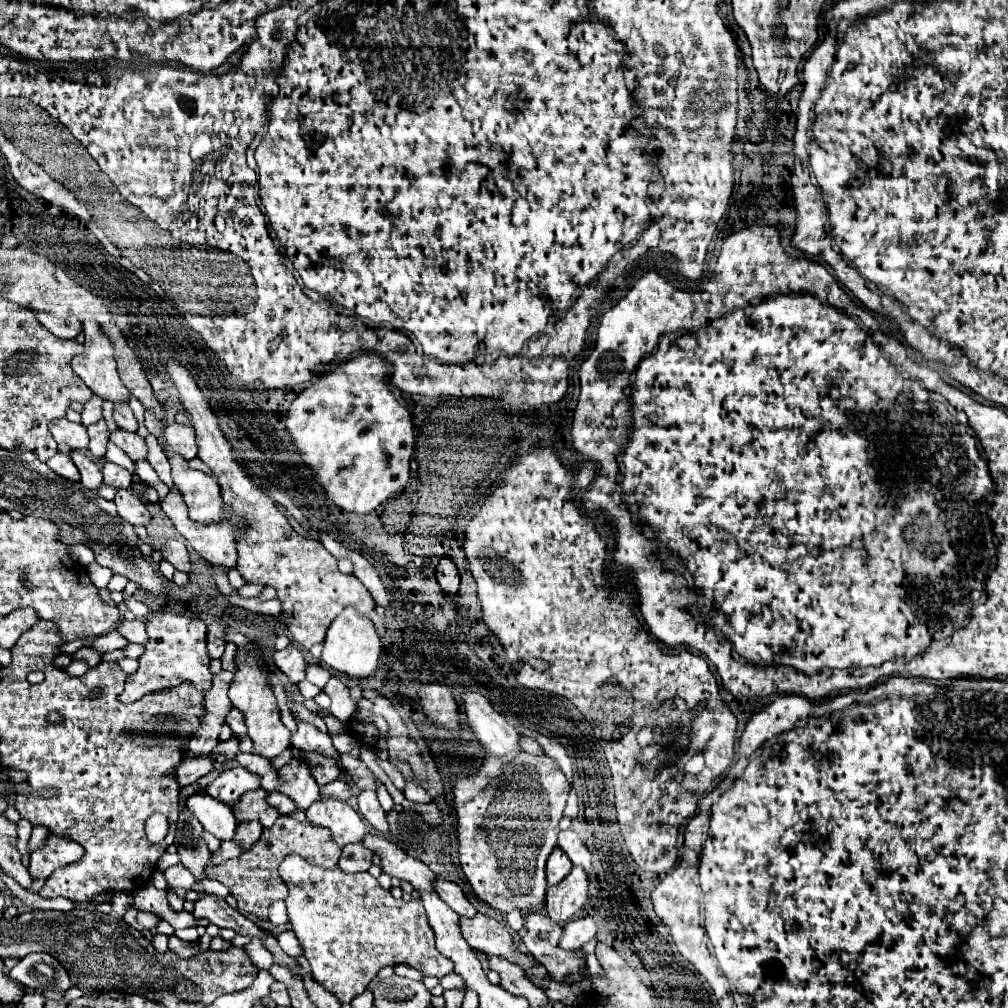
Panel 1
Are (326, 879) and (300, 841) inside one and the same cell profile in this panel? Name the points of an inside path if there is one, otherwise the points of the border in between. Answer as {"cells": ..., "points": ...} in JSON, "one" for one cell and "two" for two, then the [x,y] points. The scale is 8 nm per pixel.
{"cells":"two","points":[[285,901],[289,890],[280,878],[278,868],[286,856],[298,855],[310,864],[327,869],[338,865]]}

